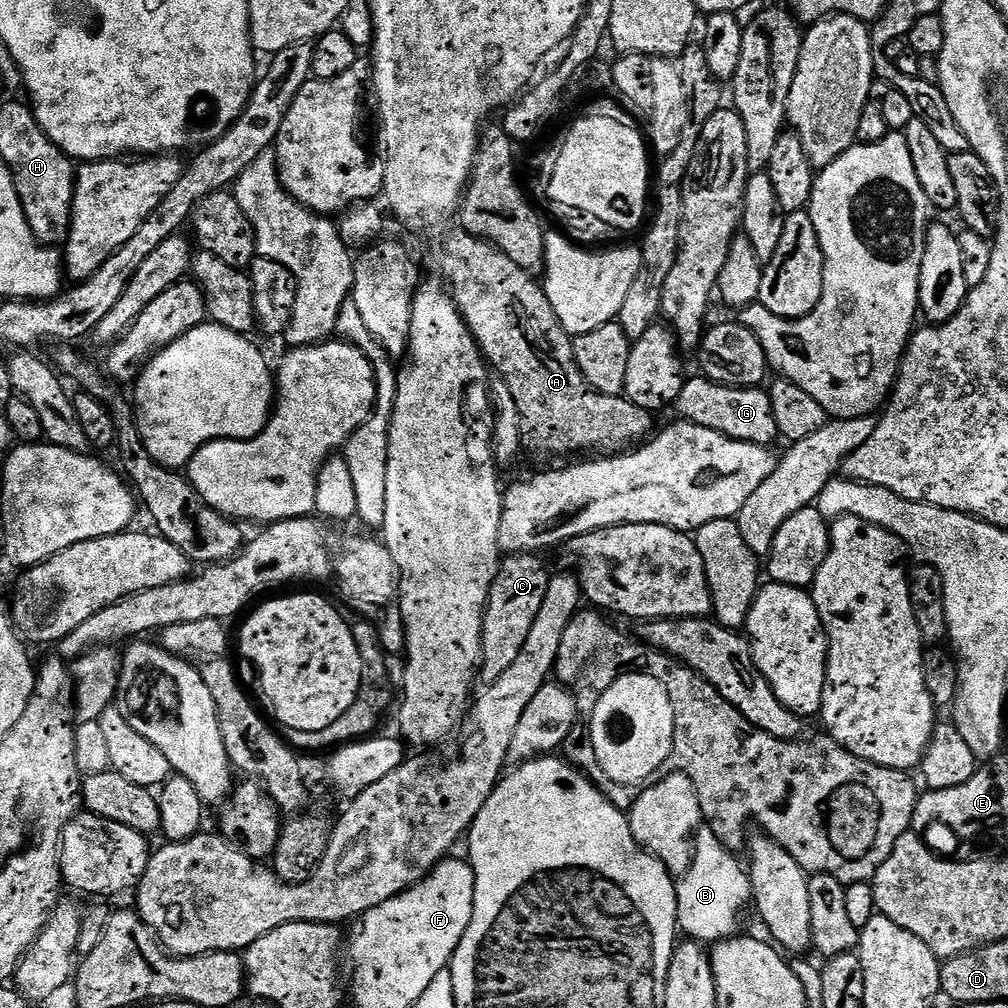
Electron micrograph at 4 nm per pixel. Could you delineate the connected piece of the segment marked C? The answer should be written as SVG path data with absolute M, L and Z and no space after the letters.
M508 554L503 557L498 574L494 578L492 588L488 591L488 605L484 611L482 622L482 654L478 676L485 685L493 684L502 678L518 654L522 654L522 646L526 646L526 637L530 634L530 626L534 626L534 618L538 618L538 610L542 610L542 602L546 599L546 586L550 579L550 571L536 554Z

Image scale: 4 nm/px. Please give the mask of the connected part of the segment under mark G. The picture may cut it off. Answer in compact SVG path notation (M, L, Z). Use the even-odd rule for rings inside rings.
M696 374L696 377L685 379L680 396L674 405L675 411L680 411L679 415L685 420L694 422L698 426L706 426L710 430L718 430L723 436L730 437L731 440L741 440L751 444L763 444L765 446L775 445L780 431L774 422L774 406L770 402L767 391L763 387L759 388L731 388L722 386L718 382L708 379L703 374Z

